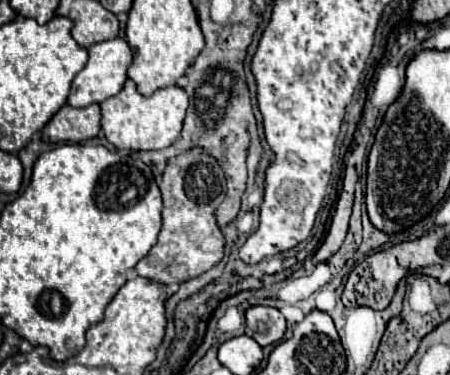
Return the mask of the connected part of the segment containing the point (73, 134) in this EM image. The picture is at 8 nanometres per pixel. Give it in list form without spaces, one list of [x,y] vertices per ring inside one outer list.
[[[98,103],[82,109],[64,105],[42,131],[42,139],[46,143],[82,143],[98,135],[100,119]]]

